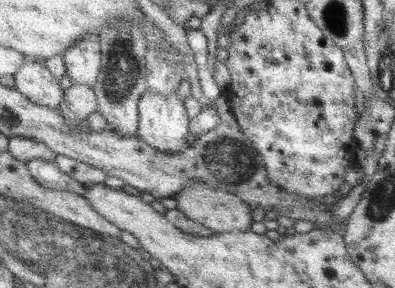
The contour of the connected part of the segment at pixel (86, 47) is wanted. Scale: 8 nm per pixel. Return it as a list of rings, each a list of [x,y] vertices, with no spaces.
[[[90,35],[77,42],[64,55],[74,84],[95,87],[99,83],[105,59],[100,35]]]

